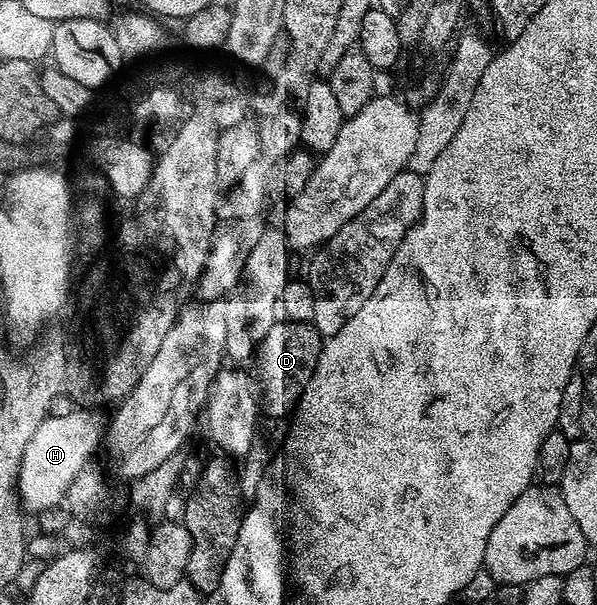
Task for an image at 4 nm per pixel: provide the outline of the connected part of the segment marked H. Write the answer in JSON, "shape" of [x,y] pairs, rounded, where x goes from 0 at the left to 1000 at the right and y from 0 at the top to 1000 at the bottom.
{"shape":[[[152,674],[121,678],[70,693],[40,739],[27,800],[30,825],[40,845],[44,841],[62,850],[89,843],[109,823],[109,812],[119,795],[146,774],[144,765],[162,739],[166,744],[173,734],[181,704],[176,684]]]}

